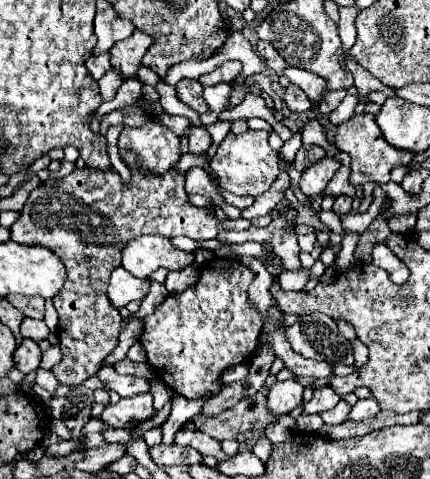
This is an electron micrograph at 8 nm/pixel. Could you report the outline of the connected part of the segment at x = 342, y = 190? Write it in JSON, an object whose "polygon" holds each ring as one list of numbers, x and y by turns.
{"polygon":[[338,153,336,159,342,163,342,167,338,169,338,173,332,177,332,181,328,183,326,187,326,195,332,195,332,197,340,197,340,195,348,195,348,197,356,197,356,189,350,185,348,177,350,177,350,157,346,153]]}

